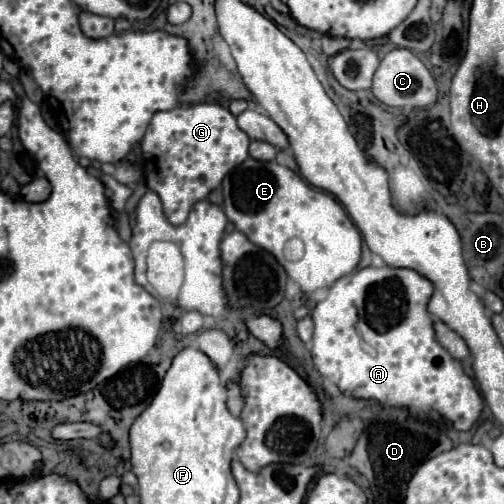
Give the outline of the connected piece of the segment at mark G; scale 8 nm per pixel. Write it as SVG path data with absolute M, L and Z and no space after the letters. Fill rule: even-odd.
M203 102L203 104L191 104L191 106L177 106L173 110L167 112L157 112L151 118L151 124L141 140L141 152L145 158L145 182L147 188L153 190L161 202L163 202L163 212L165 218L171 224L183 224L191 212L191 208L205 200L209 196L211 190L215 190L217 186L221 186L221 180L239 164L243 164L249 158L249 136L237 126L235 116L219 106L219 104L211 104L211 102Z

